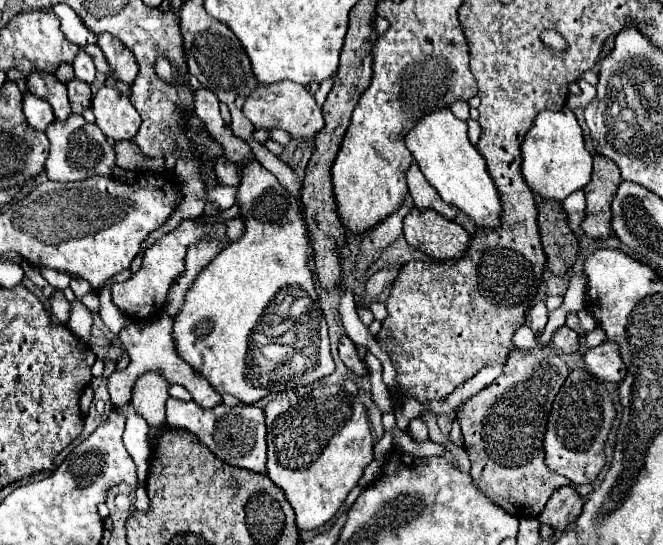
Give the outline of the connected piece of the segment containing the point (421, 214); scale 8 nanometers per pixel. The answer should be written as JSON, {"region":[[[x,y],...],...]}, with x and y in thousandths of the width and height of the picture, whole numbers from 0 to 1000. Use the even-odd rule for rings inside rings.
{"region":[[[627,378],[609,400],[609,437],[612,437],[612,444],[621,455],[646,466],[655,477],[682,477],[682,473],[691,473],[691,470],[697,470],[697,462],[709,448],[709,433],[706,433],[706,426],[694,411],[688,411],[685,404],[676,404],[676,400],[664,396],[658,385],[633,385]]]}

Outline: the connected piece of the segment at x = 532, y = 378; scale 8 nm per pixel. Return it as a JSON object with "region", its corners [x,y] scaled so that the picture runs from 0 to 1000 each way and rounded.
{"region":[[[827,635],[778,642],[760,668],[760,683],[691,756],[700,822],[712,848],[715,888],[754,932],[778,950],[811,947],[836,899],[863,884],[821,851],[821,778],[833,734],[857,694],[854,664]]]}

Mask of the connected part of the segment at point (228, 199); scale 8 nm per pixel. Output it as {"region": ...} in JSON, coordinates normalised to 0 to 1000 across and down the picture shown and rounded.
{"region":[[[323,345],[323,349],[311,349],[306,365],[309,371],[326,369],[326,374],[341,385],[356,371],[356,345]]]}

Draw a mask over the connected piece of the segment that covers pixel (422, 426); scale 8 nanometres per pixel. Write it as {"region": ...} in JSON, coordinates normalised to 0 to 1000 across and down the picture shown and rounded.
{"region":[[[630,767],[627,774],[618,774],[615,778],[615,796],[621,800],[621,807],[630,815],[630,811],[643,811],[646,807],[646,782],[637,767]]]}

